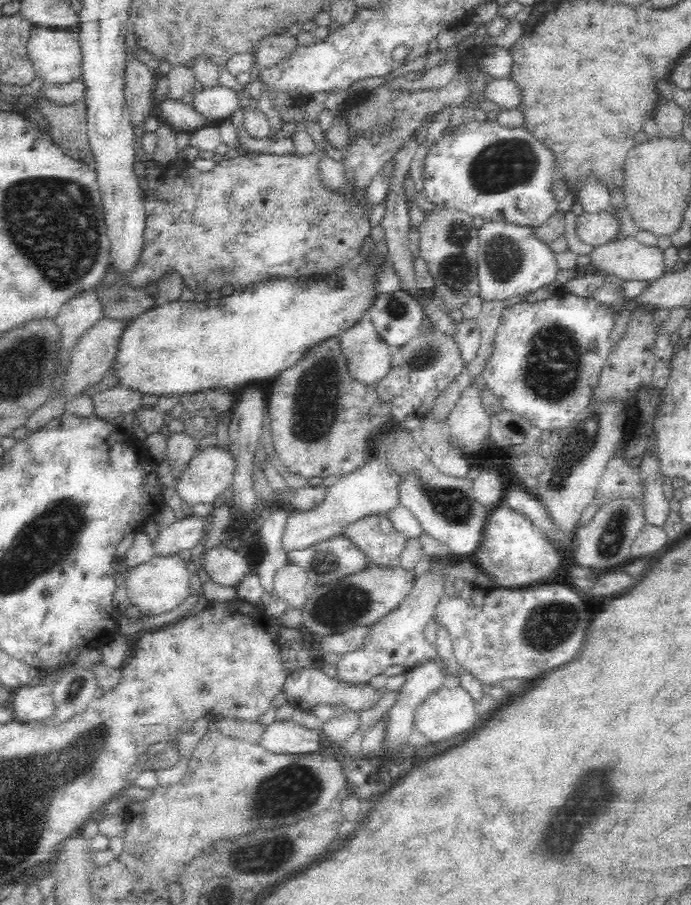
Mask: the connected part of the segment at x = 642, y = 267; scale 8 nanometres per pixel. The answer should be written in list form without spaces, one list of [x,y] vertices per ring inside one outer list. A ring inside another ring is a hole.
[[[632,236],[598,245],[590,256],[601,272],[607,271],[621,279],[654,280],[666,270],[664,250],[658,245],[642,244]]]

